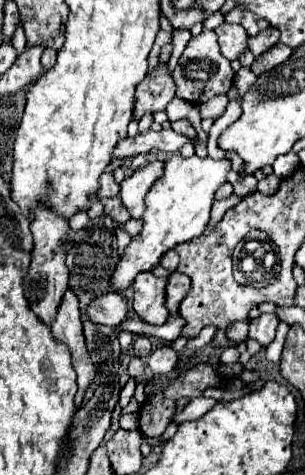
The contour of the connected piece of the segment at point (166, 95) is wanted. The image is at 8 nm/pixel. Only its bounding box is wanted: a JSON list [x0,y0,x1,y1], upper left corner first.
[135,68,173,118]

